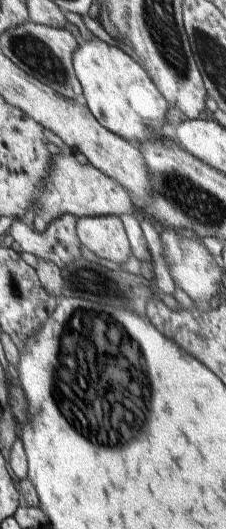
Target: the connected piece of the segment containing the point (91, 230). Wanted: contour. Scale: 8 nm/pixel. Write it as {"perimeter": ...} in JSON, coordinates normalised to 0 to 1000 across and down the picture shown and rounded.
{"perimeter":[[[367,408],[341,416],[336,439],[354,457],[438,488],[544,501],[584,482],[527,408]]]}

